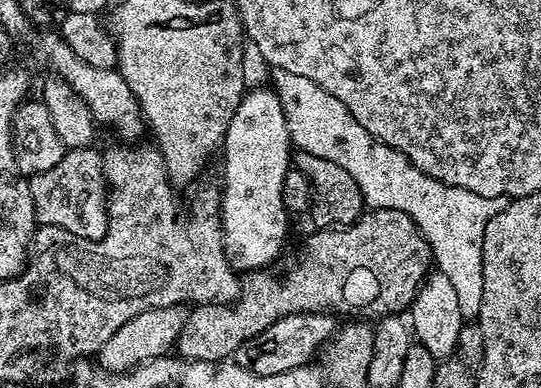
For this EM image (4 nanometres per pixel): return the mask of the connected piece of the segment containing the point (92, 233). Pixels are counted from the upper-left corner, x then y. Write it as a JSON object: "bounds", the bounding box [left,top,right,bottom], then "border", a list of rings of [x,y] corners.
{"bounds":[29,145,108,239],"border":[[[94,145],[67,150],[44,173],[29,176],[34,218],[43,227],[59,227],[81,239],[103,239],[108,229],[108,188],[102,172],[104,155]]]}

